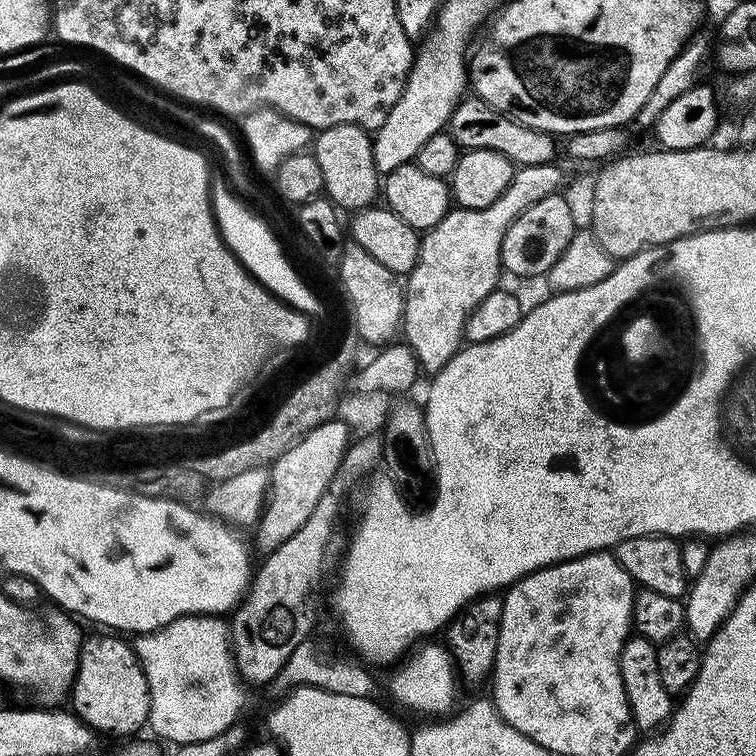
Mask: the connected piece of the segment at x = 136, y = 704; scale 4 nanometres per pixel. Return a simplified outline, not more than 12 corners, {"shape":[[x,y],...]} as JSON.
{"shape":[[85,635],[71,711],[93,733],[135,737],[150,686],[135,647]]}

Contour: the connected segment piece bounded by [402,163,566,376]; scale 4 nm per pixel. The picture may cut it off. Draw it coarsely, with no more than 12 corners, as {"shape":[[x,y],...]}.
{"shape":[[558,164],[521,165],[497,202],[423,233],[402,334],[437,374],[498,287],[506,229],[555,195]]}

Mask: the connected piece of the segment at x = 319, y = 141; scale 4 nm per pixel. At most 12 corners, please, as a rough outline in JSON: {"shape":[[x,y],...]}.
{"shape":[[319,129],[314,155],[337,209],[381,195],[369,129]]}

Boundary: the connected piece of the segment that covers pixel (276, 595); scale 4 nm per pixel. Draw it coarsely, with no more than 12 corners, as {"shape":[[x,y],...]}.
{"shape":[[340,500],[259,561],[230,616],[245,685],[313,635],[342,556]]}

